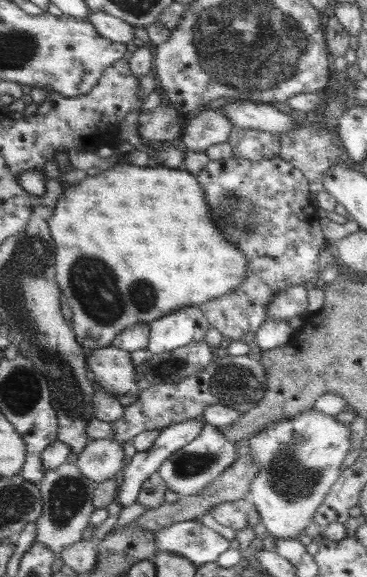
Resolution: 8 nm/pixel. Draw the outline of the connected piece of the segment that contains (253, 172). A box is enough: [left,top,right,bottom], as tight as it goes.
[197,157,326,340]

